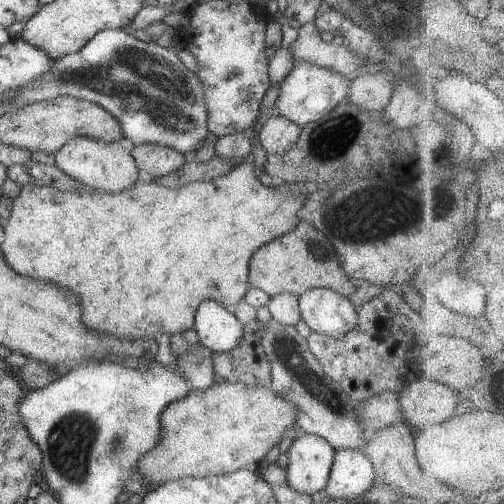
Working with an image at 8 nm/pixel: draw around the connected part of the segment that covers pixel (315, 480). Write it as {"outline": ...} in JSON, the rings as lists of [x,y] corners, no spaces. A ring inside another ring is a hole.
{"outline":[[[305,433],[296,437],[289,451],[288,484],[308,496],[326,488],[333,467],[335,448],[321,436]]]}

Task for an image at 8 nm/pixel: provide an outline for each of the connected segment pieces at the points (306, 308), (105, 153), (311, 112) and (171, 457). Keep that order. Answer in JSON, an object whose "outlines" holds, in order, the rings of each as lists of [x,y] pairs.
{"outlines":[[[[314,287],[299,295],[299,309],[312,331],[330,338],[342,338],[359,321],[358,307],[348,297],[324,287]]],[[[77,136],[71,138],[58,152],[55,152],[55,165],[78,182],[92,186],[102,192],[120,192],[132,186],[138,177],[136,161],[119,142],[106,142],[90,137]]],[[[294,63],[292,71],[279,85],[279,97],[275,102],[276,113],[302,128],[305,124],[317,121],[322,115],[334,110],[338,103],[347,102],[350,83],[344,75],[306,63]]],[[[243,382],[214,383],[202,390],[193,390],[179,401],[170,403],[159,416],[161,422],[161,442],[138,459],[136,476],[144,485],[181,478],[196,478],[208,475],[228,474],[240,469],[256,468],[264,455],[281,441],[284,430],[295,424],[297,408],[293,402],[272,392],[269,385],[249,387]]]]}

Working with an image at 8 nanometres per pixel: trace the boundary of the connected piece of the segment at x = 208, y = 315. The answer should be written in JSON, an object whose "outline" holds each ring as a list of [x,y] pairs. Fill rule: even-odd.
{"outline":[[[210,299],[197,308],[194,326],[200,344],[219,353],[232,350],[242,338],[243,325],[232,309]]]}

